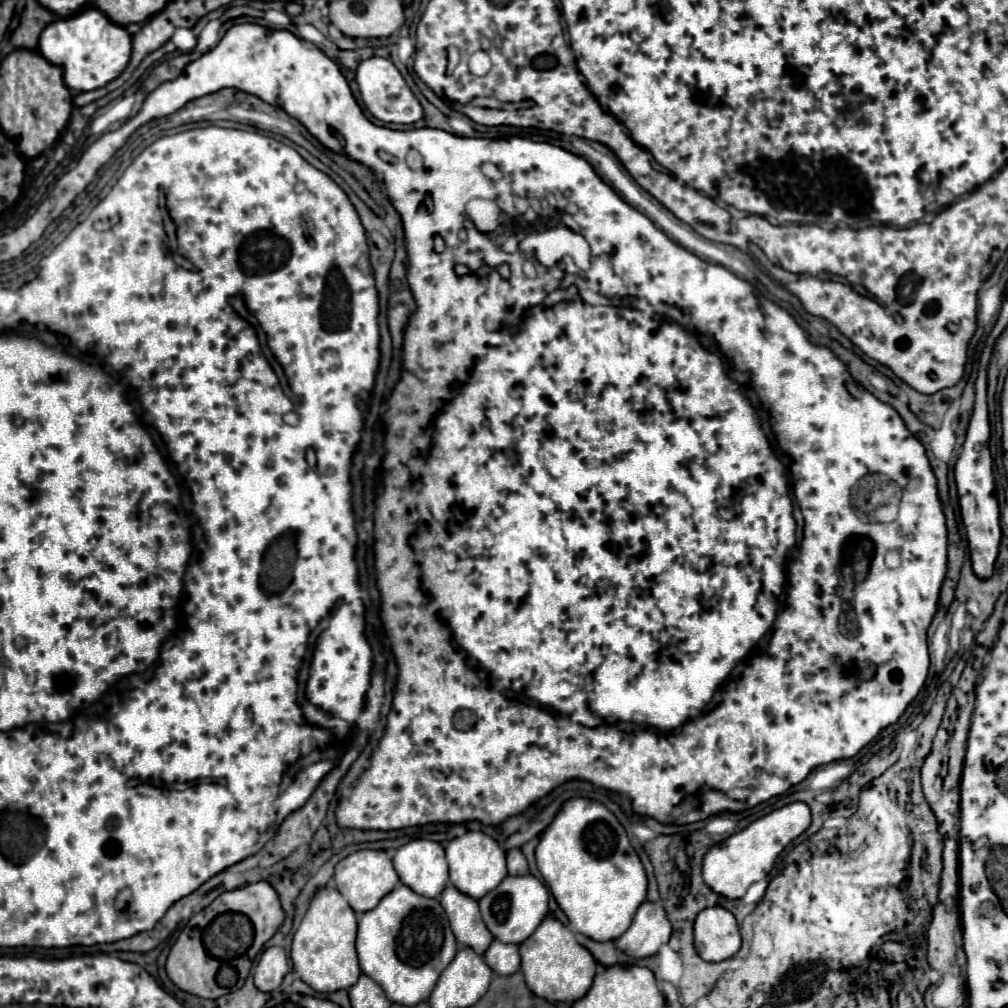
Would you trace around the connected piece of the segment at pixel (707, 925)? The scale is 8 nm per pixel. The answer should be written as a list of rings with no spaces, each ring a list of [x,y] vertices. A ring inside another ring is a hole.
[[[722,906],[704,908],[694,922],[694,946],[706,962],[722,962],[740,950],[738,922]]]

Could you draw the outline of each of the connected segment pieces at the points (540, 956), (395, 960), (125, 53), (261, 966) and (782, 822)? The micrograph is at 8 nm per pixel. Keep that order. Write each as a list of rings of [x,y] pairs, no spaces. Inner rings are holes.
[[[548,914],[534,934],[520,944],[520,957],[520,971],[528,988],[548,1002],[576,1002],[588,992],[596,972],[596,960],[590,952],[586,952],[574,934],[552,914]]]
[[[400,884],[376,908],[360,914],[356,950],[362,972],[382,986],[390,1002],[414,1006],[430,996],[440,972],[450,964],[458,946],[438,898],[420,896]]]
[[[90,8],[82,14],[62,18],[48,24],[40,36],[40,54],[62,68],[62,76],[68,88],[78,92],[88,92],[106,86],[110,80],[118,78],[130,60],[130,40],[126,28],[114,24],[104,12]]]
[[[270,946],[262,952],[254,970],[254,984],[262,992],[272,992],[280,986],[284,974],[289,971],[288,956],[284,948]]]
[[[792,802],[788,806],[782,806],[770,814],[754,820],[742,832],[732,834],[724,842],[714,844],[714,848],[710,848],[710,852],[706,852],[704,866],[702,866],[702,876],[704,876],[706,886],[710,886],[720,896],[742,898],[746,894],[746,890],[750,888],[750,884],[764,880],[768,876],[778,854],[794,838],[798,838],[808,826],[810,826],[810,808],[804,802]]]

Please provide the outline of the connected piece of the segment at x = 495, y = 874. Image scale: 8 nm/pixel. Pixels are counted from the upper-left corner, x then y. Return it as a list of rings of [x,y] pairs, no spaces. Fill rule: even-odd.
[[[468,830],[466,834],[446,842],[444,848],[446,848],[448,868],[450,868],[450,882],[460,892],[470,894],[474,900],[480,900],[486,892],[494,890],[504,880],[504,876],[508,874],[504,848],[492,836],[488,836],[480,830]]]

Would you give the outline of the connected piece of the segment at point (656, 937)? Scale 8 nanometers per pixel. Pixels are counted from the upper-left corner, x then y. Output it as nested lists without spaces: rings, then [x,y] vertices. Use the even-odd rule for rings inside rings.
[[[642,902],[634,914],[630,928],[616,940],[618,948],[634,958],[646,958],[670,940],[672,928],[660,902]]]

